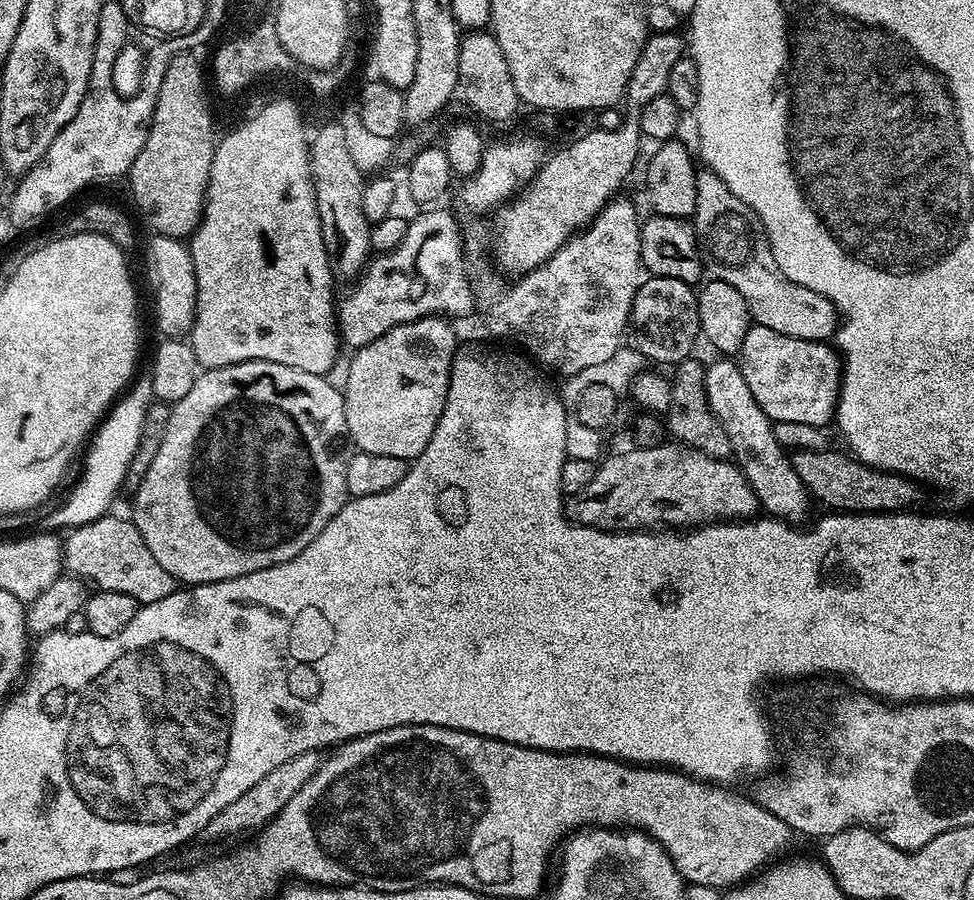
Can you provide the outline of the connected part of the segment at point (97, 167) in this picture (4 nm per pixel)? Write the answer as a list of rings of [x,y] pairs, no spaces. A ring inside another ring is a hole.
[[[149,51],[144,69],[140,72],[140,85],[133,96],[120,96],[117,81],[113,79],[109,82],[108,120],[104,120],[104,116],[94,116],[94,112],[86,112],[86,98],[82,98],[78,114],[74,114],[72,121],[60,131],[58,138],[50,142],[50,150],[46,150],[43,158],[26,175],[19,177],[17,184],[20,185],[11,189],[12,201],[6,205],[6,211],[13,229],[20,230],[27,224],[34,223],[39,216],[46,215],[51,208],[62,207],[75,192],[82,191],[95,180],[104,180],[107,176],[123,177],[127,173],[134,158],[138,158],[138,150],[142,150],[142,142],[146,142],[146,125],[156,108],[158,90],[167,69],[168,62],[156,60],[153,52]],[[123,116],[128,116],[128,128],[115,132],[114,125]]]

